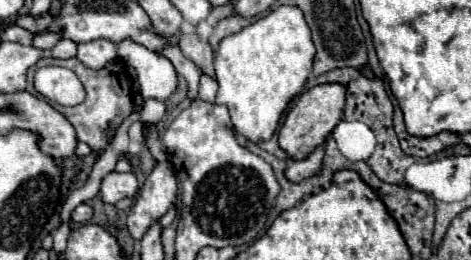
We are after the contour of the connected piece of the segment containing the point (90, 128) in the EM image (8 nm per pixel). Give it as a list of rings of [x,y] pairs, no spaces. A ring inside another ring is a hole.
[[[44,58],[44,60],[38,60],[26,74],[26,90],[30,94],[34,94],[36,98],[40,96],[36,90],[34,90],[34,84],[32,84],[32,78],[34,78],[34,72],[40,68],[40,66],[64,66],[64,68],[70,68],[78,80],[84,84],[86,88],[86,102],[80,104],[80,106],[60,106],[60,104],[52,104],[60,114],[64,114],[68,118],[68,122],[76,128],[76,134],[78,134],[78,140],[80,142],[86,142],[96,154],[102,154],[104,148],[108,146],[108,142],[114,138],[116,134],[116,128],[124,122],[126,116],[130,116],[134,112],[134,98],[130,96],[132,94],[132,82],[126,74],[126,68],[124,64],[120,62],[112,62],[108,64],[108,68],[102,68],[100,72],[96,70],[90,70],[86,66],[82,66],[82,62],[78,58],[70,58],[70,60],[56,60],[56,58]]]

